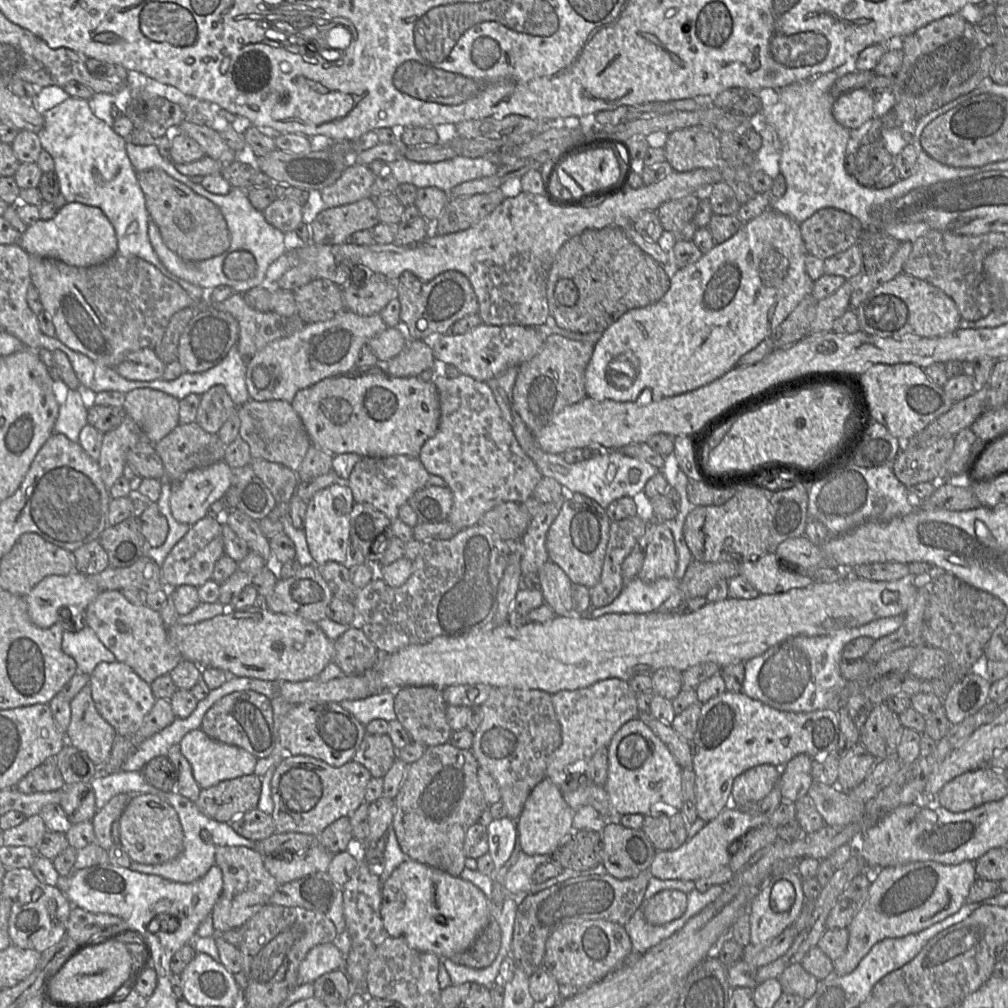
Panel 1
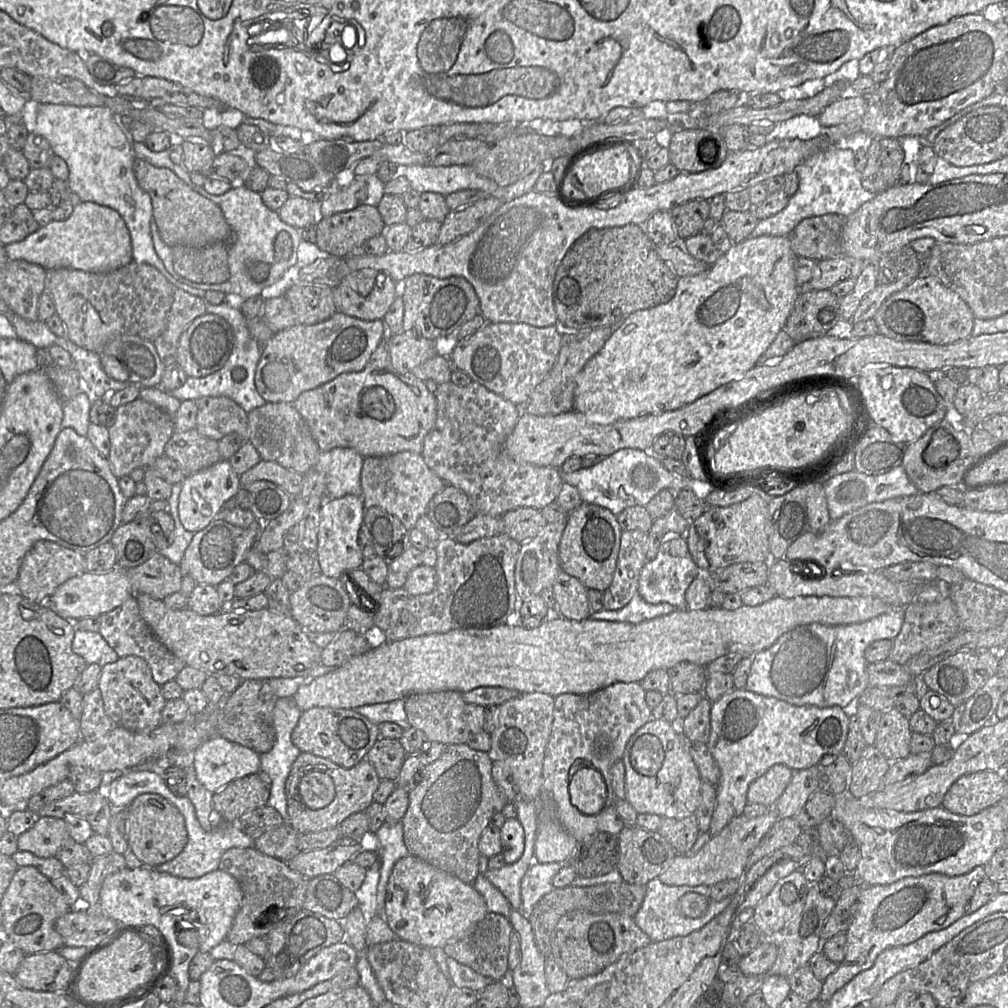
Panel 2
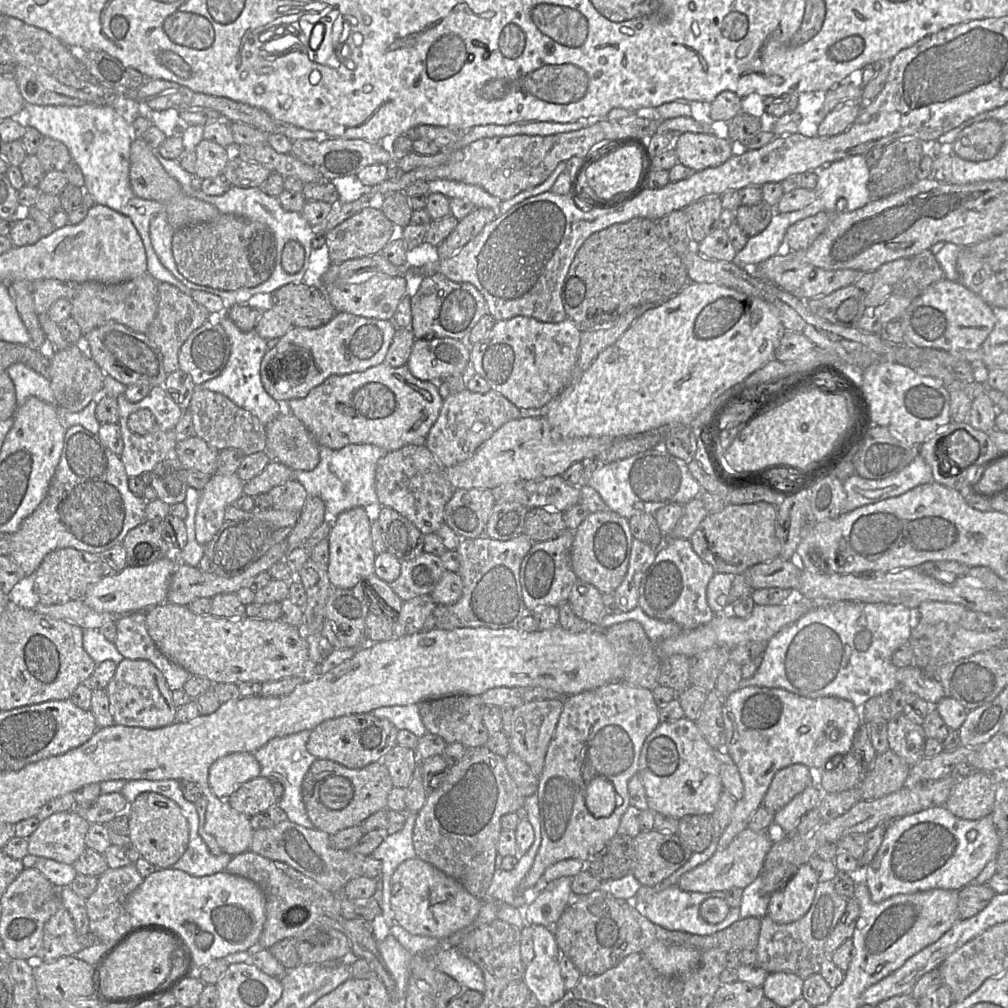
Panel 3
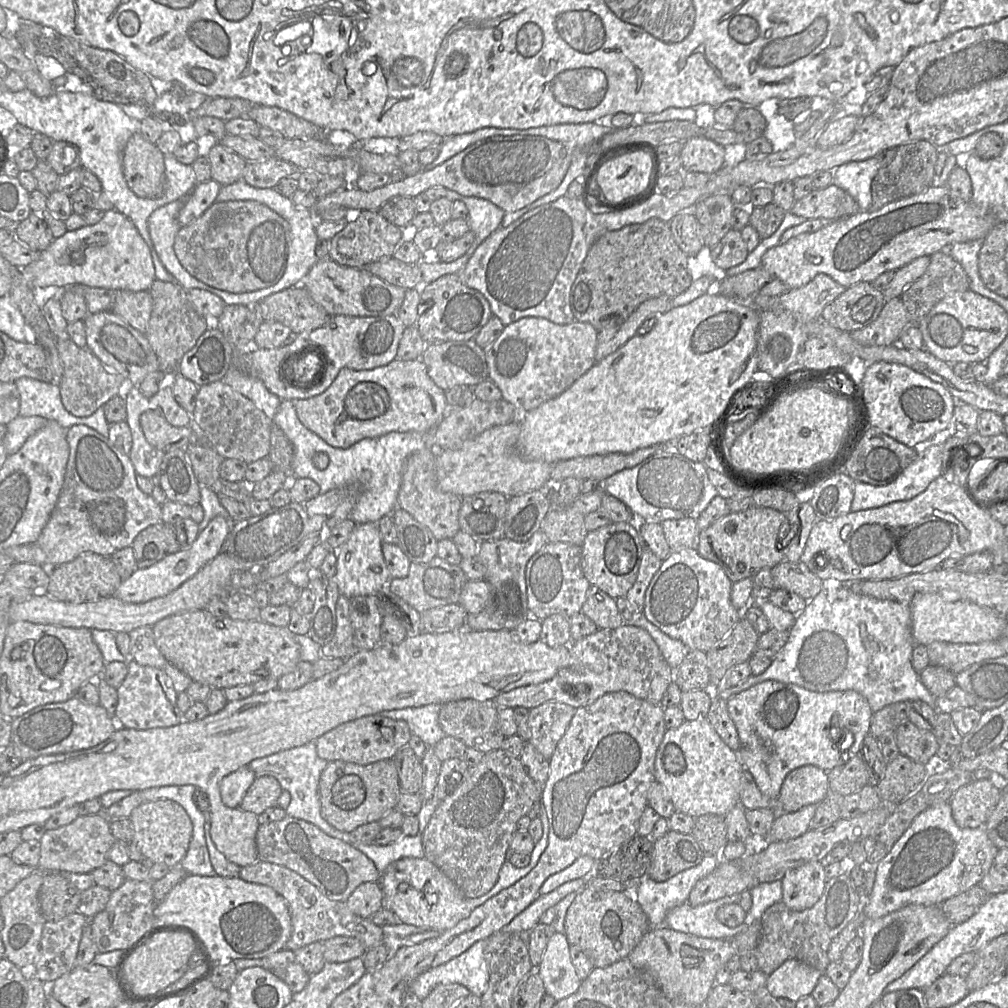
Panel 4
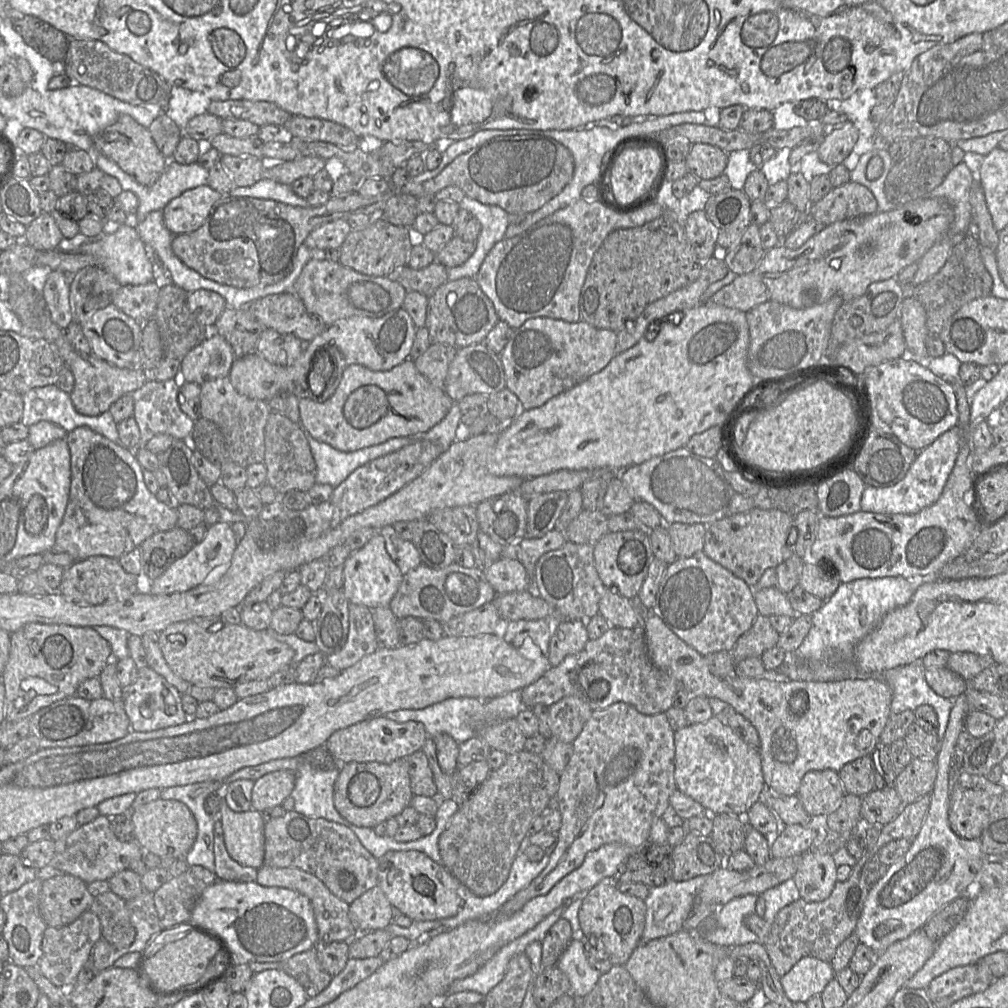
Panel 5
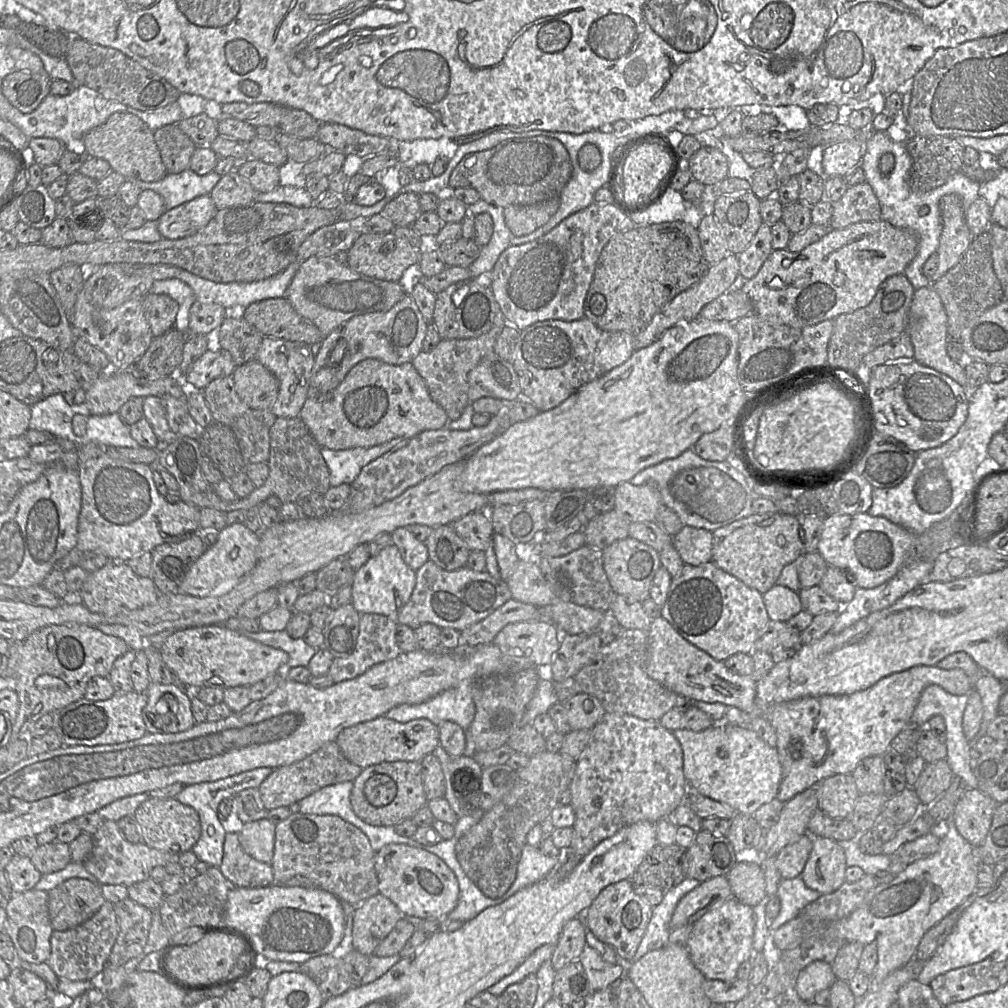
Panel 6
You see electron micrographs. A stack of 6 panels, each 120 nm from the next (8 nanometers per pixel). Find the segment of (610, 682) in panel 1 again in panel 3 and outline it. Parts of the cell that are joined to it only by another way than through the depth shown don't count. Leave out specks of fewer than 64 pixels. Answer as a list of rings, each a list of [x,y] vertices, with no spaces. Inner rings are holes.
[[[624,682],[569,695],[562,701],[563,710],[548,746],[537,791],[541,845],[521,891],[533,891],[546,869],[559,861],[594,859],[618,834],[621,818],[630,806],[628,783],[638,774],[645,740],[660,724],[652,691]],[[596,778],[610,781],[616,792],[615,809],[607,817],[596,818],[585,804],[586,788]]]

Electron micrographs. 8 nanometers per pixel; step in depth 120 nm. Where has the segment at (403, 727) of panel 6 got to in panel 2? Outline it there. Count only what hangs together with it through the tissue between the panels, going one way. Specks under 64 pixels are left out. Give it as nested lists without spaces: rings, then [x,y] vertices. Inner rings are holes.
[[[313,707],[302,711],[291,734],[293,744],[302,752],[326,758],[338,766],[351,768],[365,759],[380,738],[379,727],[354,709]]]

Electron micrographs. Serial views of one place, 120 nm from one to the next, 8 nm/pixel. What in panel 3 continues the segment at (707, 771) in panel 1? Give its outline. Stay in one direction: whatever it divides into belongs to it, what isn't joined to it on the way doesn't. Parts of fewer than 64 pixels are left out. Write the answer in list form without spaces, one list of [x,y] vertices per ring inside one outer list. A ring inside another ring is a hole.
[[[747,687],[724,699],[723,718],[726,728],[726,750],[740,773],[744,795],[736,801],[730,823],[718,840],[718,849],[725,849],[748,824],[763,799],[776,772],[793,764],[803,764],[812,771],[824,767],[833,755],[851,753],[854,734],[862,723],[860,709],[850,701],[836,697],[816,699],[795,695],[781,688]]]

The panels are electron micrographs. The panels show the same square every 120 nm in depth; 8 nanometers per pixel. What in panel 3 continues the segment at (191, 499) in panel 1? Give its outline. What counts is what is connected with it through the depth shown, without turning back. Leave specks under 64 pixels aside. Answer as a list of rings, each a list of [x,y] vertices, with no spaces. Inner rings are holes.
[[[215,473],[200,491],[195,515],[195,537],[199,544],[208,543],[222,526],[227,506],[243,495],[244,483],[238,475]]]

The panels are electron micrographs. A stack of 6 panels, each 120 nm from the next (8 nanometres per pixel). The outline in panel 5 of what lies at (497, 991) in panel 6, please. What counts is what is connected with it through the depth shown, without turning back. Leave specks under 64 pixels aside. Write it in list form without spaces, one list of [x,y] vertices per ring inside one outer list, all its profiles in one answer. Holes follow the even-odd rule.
[[[564,907],[556,909],[533,929],[502,947],[473,975],[452,982],[448,993],[475,991],[485,996],[502,981],[512,957],[525,952],[530,943],[541,942],[551,926],[561,919],[563,909]]]

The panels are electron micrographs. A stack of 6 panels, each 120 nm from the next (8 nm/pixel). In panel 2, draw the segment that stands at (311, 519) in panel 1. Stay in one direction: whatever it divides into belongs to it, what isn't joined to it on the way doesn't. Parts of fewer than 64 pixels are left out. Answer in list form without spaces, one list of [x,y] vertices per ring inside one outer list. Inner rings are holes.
[[[348,494],[337,499],[326,499],[325,496],[314,515],[318,532],[316,555],[323,575],[338,579],[345,571],[361,567],[364,556],[358,543],[358,533],[363,523],[363,508],[362,497]]]

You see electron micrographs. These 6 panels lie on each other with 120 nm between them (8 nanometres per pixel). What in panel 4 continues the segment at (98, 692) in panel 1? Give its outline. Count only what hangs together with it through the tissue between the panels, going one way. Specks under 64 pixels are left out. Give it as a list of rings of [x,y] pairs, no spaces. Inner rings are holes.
[[[128,661],[128,673],[117,688],[118,703],[114,719],[119,727],[136,730],[172,727],[184,719],[177,705],[178,693],[171,679],[160,669]]]

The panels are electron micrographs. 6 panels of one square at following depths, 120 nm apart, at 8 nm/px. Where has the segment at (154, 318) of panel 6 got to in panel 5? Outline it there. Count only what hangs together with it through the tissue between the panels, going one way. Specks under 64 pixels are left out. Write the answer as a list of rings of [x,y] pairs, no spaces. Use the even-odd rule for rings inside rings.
[[[154,281],[144,285],[122,286],[114,294],[112,304],[143,324],[154,319],[160,289]]]

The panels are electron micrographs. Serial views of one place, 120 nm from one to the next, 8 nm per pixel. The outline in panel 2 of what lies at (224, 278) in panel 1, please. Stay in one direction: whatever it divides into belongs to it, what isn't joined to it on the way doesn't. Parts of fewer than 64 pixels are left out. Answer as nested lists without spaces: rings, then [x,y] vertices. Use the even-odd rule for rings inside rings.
[[[243,185],[233,187],[222,195],[210,195],[213,203],[222,210],[233,231],[233,243],[229,245],[228,266],[230,278],[220,284],[196,283],[178,274],[173,265],[172,248],[165,244],[159,234],[155,220],[150,222],[154,249],[166,270],[177,281],[202,291],[219,291],[225,295],[236,294],[241,299],[258,296],[265,287],[278,281],[297,262],[297,251],[301,242],[299,230],[283,222],[276,211],[269,209],[261,195]]]

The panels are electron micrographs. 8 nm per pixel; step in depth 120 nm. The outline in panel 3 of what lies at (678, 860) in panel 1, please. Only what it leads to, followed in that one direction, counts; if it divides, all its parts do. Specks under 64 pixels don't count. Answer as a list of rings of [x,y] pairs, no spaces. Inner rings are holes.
[[[746,828],[725,849],[718,849],[706,862],[683,874],[678,887],[686,892],[722,891],[733,887],[743,889],[761,874],[771,846],[772,841],[766,830],[753,831]]]

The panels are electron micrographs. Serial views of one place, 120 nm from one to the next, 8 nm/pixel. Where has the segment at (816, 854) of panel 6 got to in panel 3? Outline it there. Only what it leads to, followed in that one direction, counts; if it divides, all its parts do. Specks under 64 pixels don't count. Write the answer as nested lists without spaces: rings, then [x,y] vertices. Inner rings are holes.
[[[809,863],[801,865],[783,886],[770,895],[767,915],[780,924],[802,918],[812,905],[818,883],[812,866]]]

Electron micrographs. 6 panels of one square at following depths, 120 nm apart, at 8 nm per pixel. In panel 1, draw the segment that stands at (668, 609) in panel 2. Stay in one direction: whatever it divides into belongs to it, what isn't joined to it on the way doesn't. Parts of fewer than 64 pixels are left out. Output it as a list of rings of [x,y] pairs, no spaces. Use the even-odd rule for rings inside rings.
[[[638,576],[625,583],[621,593],[608,605],[603,607],[589,608],[582,613],[585,616],[599,617],[609,613],[643,614],[656,611],[677,589],[680,580],[674,578],[660,578],[654,582],[646,583]]]

